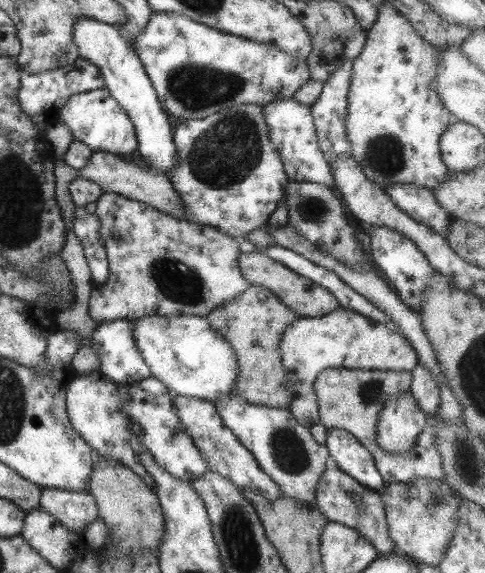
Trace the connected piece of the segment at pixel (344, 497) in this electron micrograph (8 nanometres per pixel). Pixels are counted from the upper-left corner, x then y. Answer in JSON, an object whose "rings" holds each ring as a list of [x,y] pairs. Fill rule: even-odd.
{"rings":[[[325,468],[316,486],[314,507],[322,512],[328,522],[342,523],[357,531],[374,547],[378,557],[396,553],[393,541],[388,535],[384,502],[379,491],[360,485],[338,468]]]}

